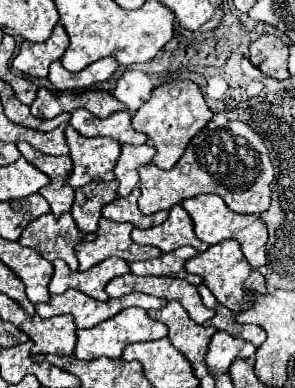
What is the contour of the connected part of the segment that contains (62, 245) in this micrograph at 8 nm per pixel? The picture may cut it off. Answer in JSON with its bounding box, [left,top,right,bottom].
[20,214,86,270]

